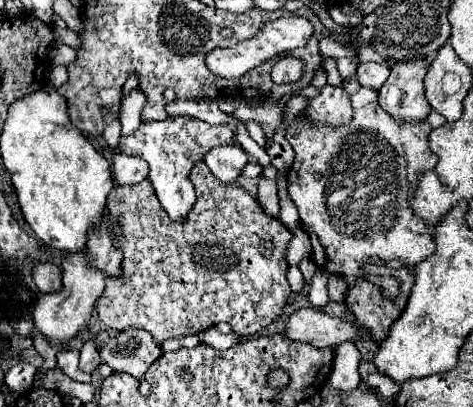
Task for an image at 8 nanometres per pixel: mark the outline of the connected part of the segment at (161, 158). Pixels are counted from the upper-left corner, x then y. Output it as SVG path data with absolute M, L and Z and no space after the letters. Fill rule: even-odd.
M170 117L164 121L146 121L142 123L130 137L122 137L120 151L128 155L138 155L150 165L148 179L154 185L156 197L170 215L172 221L184 221L190 207L196 201L194 187L188 179L190 169L202 161L202 157L218 147L218 145L234 145L234 131L228 125L208 125L196 117Z

